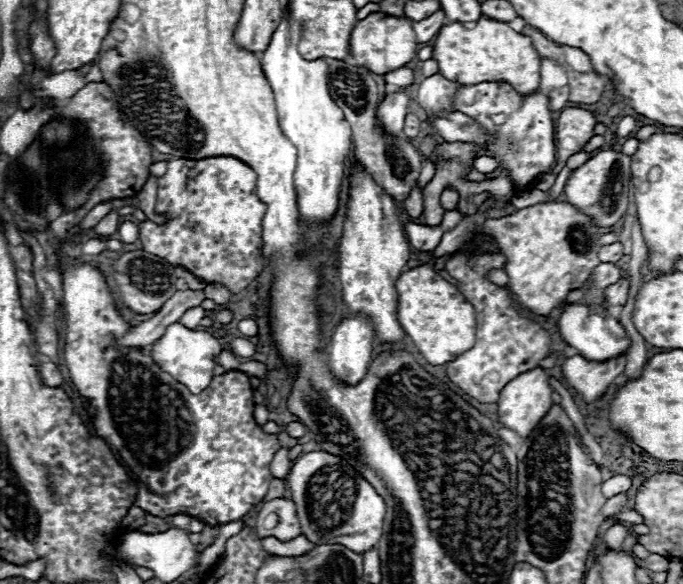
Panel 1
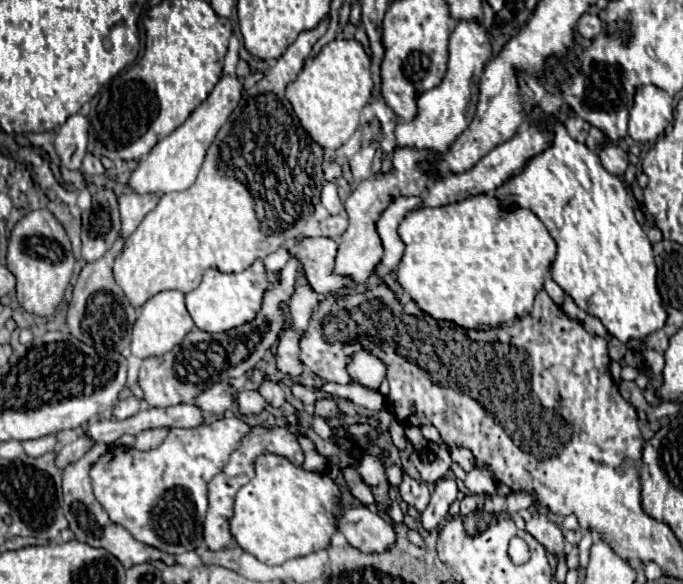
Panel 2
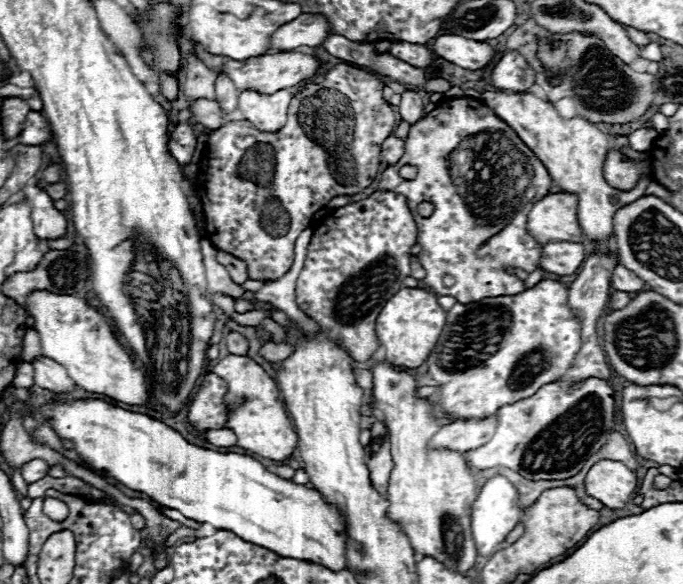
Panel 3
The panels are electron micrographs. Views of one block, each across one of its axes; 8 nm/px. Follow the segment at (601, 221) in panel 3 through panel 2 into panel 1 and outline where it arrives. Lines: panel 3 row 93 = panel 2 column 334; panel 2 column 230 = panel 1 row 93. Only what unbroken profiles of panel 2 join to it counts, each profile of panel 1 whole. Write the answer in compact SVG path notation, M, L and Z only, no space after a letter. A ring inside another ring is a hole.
M480 18L474 26L448 24L444 26L436 40L432 58L438 62L440 74L446 80L472 86L478 82L506 82L518 94L534 94L540 88L540 56L534 50L528 36L514 32L506 22Z

